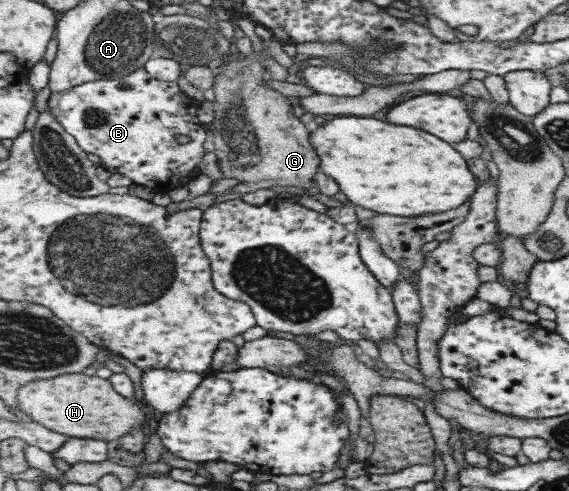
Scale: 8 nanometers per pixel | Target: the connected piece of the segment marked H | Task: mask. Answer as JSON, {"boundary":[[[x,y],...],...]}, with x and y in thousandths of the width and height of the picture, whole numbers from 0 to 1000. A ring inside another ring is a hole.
{"boundary":[[[146,760],[104,764],[91,772],[54,776],[47,784],[40,784],[33,792],[32,829],[58,859],[77,866],[100,882],[112,882],[127,892],[178,892],[178,896],[206,902],[213,890],[234,880],[234,872],[257,868],[262,853],[258,837],[237,821],[237,815],[206,798],[192,770],[181,772],[181,768],[146,764]]]}

